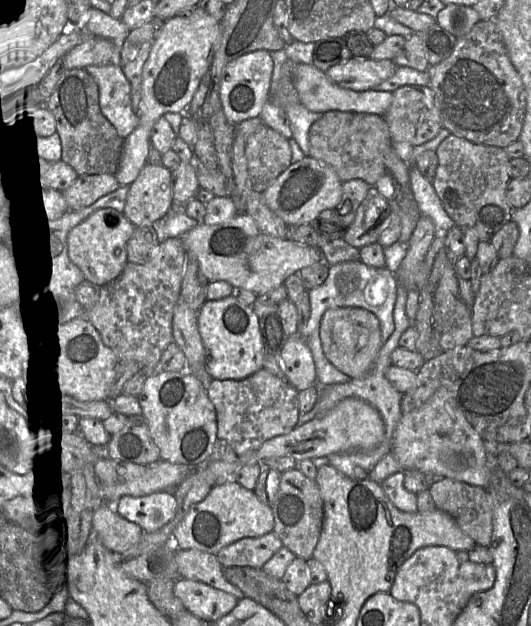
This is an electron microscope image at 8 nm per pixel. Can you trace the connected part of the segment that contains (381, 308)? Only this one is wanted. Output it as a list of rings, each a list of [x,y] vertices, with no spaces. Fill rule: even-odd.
[[[360,260],[347,261],[329,266],[328,277],[322,285],[308,291],[310,300],[310,317],[306,325],[304,341],[312,354],[317,373],[318,391],[321,386],[343,384],[351,378],[336,369],[325,357],[320,341],[319,328],[324,312],[331,308],[357,307],[372,312],[380,322],[381,341],[384,344],[394,331],[393,310],[397,297],[397,280],[394,273],[387,268],[375,268]]]

